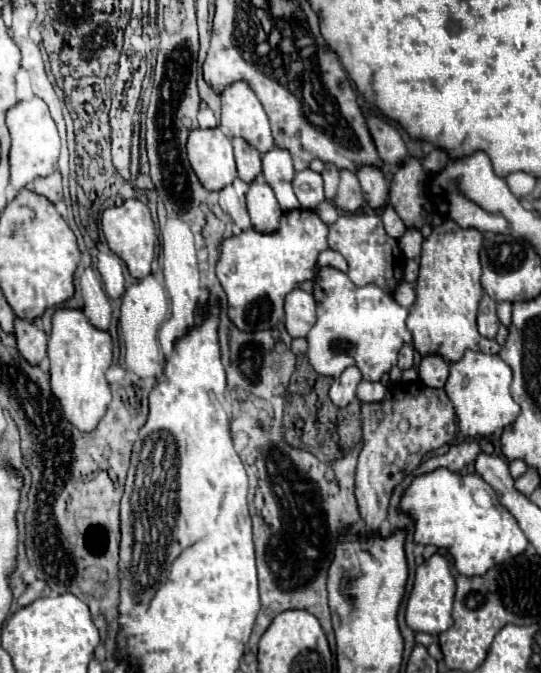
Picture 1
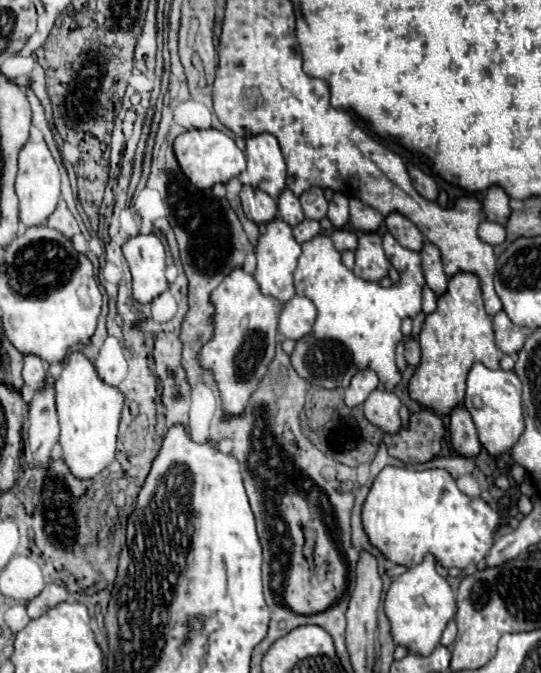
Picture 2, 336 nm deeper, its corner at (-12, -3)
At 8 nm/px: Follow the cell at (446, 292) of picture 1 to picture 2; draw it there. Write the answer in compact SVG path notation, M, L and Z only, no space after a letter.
M456 273L448 279L448 289L444 295L438 297L438 309L434 313L426 315L426 321L422 325L422 331L418 335L420 347L422 347L422 361L416 369L416 373L410 379L410 397L422 403L424 407L446 415L450 413L458 403L464 401L464 389L466 389L466 375L474 363L484 363L486 367L500 367L502 351L494 343L494 331L492 331L492 317L484 311L482 301L482 289L480 281L474 273Z

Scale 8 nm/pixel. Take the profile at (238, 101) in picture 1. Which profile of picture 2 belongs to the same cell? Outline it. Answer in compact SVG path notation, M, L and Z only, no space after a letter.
M258 133L246 139L248 167L238 175L240 183L266 191L274 199L286 187L286 163L278 139L270 133Z

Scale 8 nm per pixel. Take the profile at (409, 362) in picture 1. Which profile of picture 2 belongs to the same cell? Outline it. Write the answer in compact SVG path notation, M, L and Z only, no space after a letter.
M410 339L404 347L404 357L406 357L406 363L408 365L418 365L420 363L420 345L416 339Z

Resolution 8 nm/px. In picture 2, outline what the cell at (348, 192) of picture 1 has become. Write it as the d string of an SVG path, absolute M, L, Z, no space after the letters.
M352 197L350 199L350 223L358 231L376 231L380 223L384 221L384 215L376 211L374 207L362 203L360 199Z

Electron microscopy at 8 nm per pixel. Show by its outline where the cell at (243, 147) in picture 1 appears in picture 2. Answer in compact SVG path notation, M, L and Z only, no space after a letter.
M246 185L240 191L240 199L242 199L242 207L244 207L246 217L258 225L272 221L278 213L276 199L270 197L268 193L264 193L262 189L254 189L254 187Z

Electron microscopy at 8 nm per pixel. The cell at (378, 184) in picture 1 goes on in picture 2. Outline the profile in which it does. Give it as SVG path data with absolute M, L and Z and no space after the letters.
M390 213L386 215L384 219L384 225L386 229L394 235L394 239L406 247L406 249L412 249L412 251L420 251L422 249L422 243L424 243L424 235L418 231L418 227L404 215L400 213Z

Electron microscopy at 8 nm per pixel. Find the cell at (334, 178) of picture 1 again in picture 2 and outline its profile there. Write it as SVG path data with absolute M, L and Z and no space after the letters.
M336 191L332 201L330 201L330 211L328 219L332 221L334 227L342 229L348 223L348 197L342 191Z

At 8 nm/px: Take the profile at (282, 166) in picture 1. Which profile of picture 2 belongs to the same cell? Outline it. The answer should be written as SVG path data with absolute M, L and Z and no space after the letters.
M286 187L280 197L278 197L278 211L280 211L280 217L290 225L290 227L296 227L302 219L304 219L304 213L302 213L302 207L300 207L300 201L298 197Z

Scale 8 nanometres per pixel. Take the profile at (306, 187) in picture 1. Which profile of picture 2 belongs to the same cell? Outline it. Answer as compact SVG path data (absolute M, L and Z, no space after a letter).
M310 187L308 191L304 191L300 195L300 203L302 203L304 215L308 219L320 221L328 213L328 201L326 201L326 197L324 197L324 193L322 193L320 187Z

